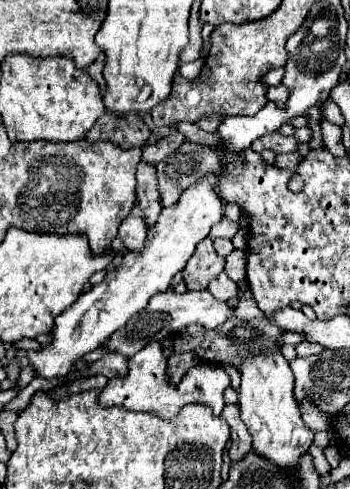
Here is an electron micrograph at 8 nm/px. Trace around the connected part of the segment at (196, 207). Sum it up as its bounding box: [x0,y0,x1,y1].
[28,175,222,379]

